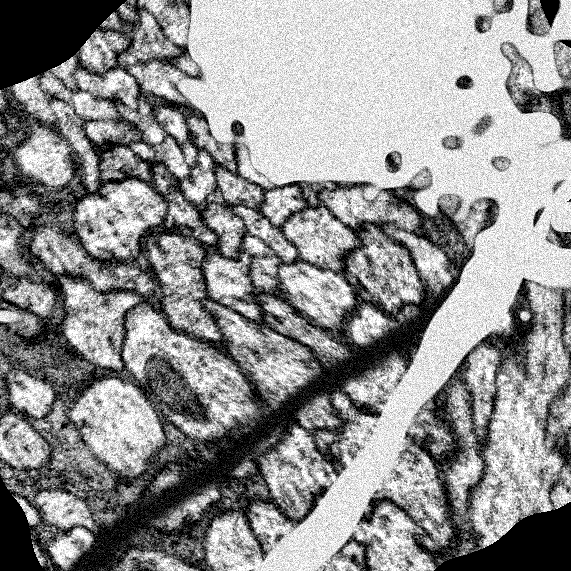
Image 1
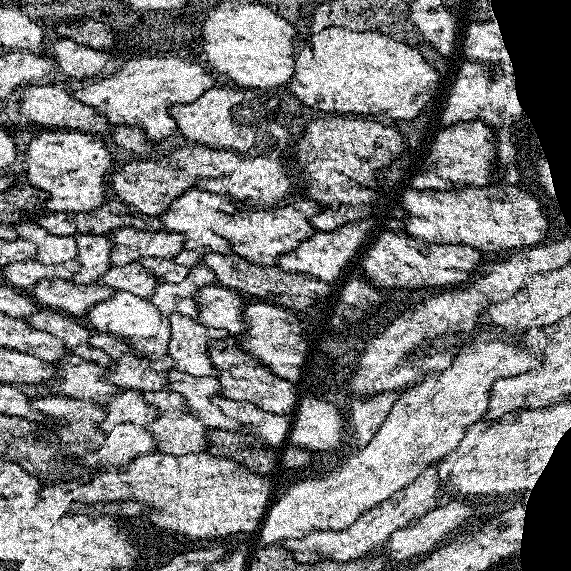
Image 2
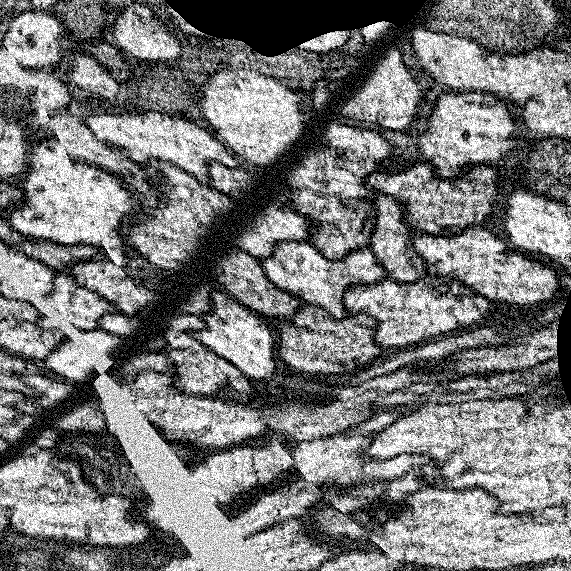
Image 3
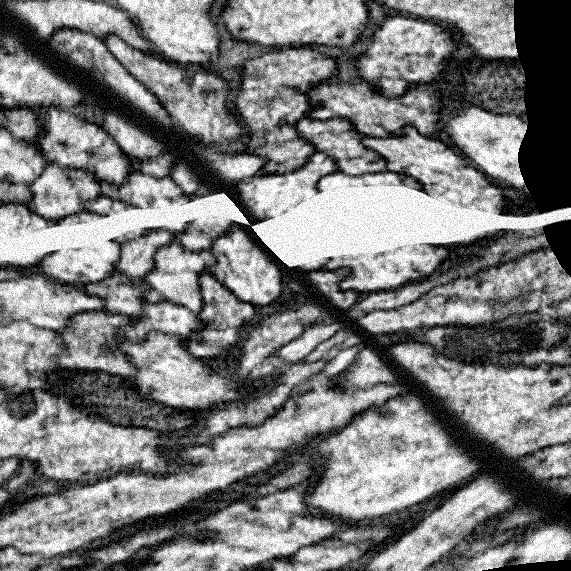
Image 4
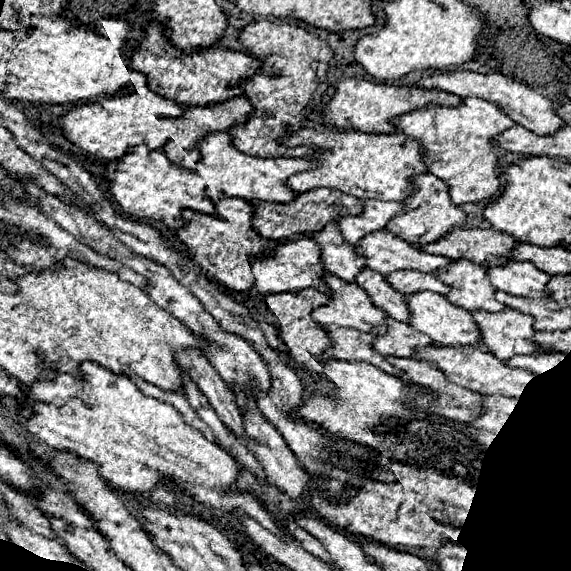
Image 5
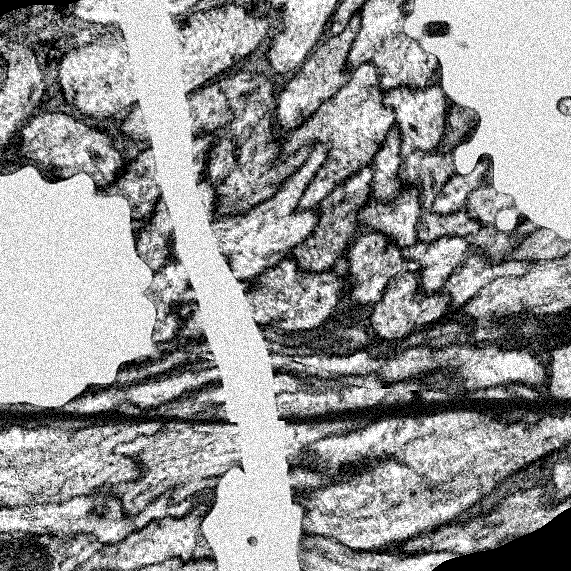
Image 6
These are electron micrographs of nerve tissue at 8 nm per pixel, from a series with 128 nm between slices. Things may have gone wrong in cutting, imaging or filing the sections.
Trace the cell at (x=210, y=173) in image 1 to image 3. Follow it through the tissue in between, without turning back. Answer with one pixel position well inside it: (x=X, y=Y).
(x=64, y=305)

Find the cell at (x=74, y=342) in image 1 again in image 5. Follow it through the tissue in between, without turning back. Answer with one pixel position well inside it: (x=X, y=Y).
(x=529, y=109)

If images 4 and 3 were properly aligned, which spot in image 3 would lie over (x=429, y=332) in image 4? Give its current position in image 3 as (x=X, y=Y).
(x=450, y=392)

